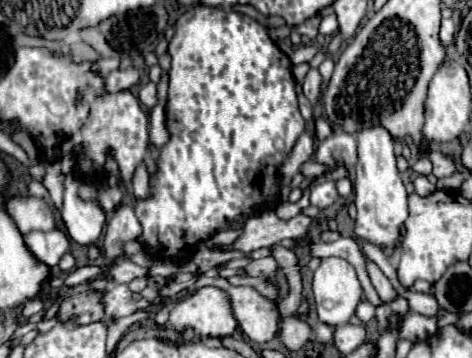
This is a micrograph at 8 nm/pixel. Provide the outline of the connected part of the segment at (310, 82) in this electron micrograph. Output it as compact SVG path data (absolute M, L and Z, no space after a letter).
M310 69L308 75L306 75L306 79L304 79L304 85L302 85L304 95L306 95L310 101L318 101L318 97L320 97L320 85L322 85L322 75L320 75L320 71L318 71L318 69Z

